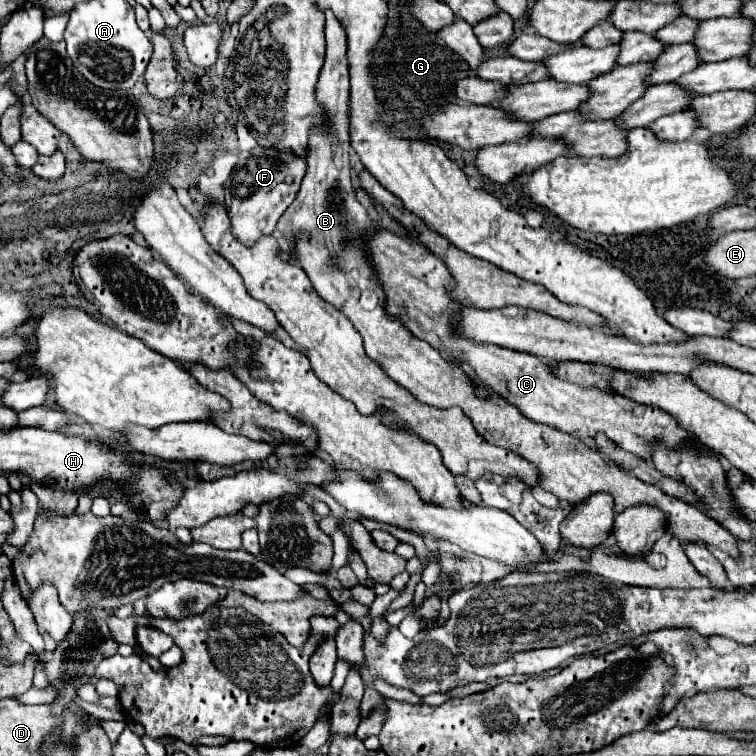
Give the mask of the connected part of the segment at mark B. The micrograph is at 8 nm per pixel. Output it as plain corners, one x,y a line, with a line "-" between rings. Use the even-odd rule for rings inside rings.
332,11
326,13
326,59
320,69
320,79
316,85
316,99
328,111
328,127
324,131
312,131
312,155
308,155
308,169
300,187
298,197
280,217
278,231
288,235
288,231
304,231
304,239
300,239
300,267
310,277
318,295
342,311
356,331
364,339
366,355
376,361
388,377
408,389
420,403
430,407
448,409
452,405
460,407
464,415
472,421
476,433
484,437
490,445
504,447
508,451
516,451
526,461
534,463
540,469
540,487
550,491
558,501
578,505
594,493
610,493
614,499
614,513
622,513
628,507
636,505
652,505
658,507
666,515
666,531
672,533
682,545
686,543
704,543
714,545
728,553
730,557
738,557
738,545
720,523
712,523
712,519
704,519
696,507
668,497
664,491
648,485
634,475
622,471
620,467
612,467
602,453
588,451
588,445
578,441
572,435
564,435
554,427
544,427
528,417
524,417
514,405
506,399
492,395
490,399
478,399
472,391
472,381
468,383
468,375
464,375
458,367
450,365
442,359
442,355
414,337
400,321
388,319
384,315
384,295
380,295
380,287
372,283
372,271
368,271
368,263
364,263
366,253
366,233
378,229
378,224
370,220
362,203
356,199
352,191
352,167
348,159
350,135
348,135
348,99
350,99
350,73
348,73
348,41
346,31

